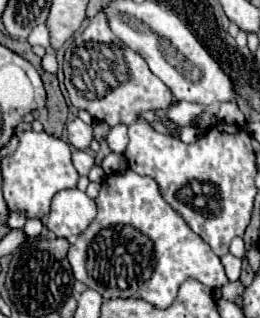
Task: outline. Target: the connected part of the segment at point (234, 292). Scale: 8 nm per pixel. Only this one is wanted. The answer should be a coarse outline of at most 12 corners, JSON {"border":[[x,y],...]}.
{"border":[[240,280],[222,286],[222,298],[232,300],[242,296]]}

